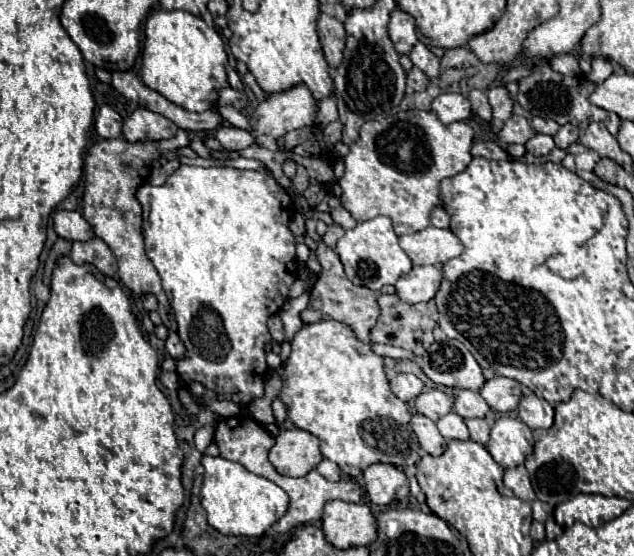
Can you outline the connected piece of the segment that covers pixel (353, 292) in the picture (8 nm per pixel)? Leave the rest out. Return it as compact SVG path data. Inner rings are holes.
M307 219L305 225L307 225L307 235L317 241L317 251L315 251L315 253L317 253L317 259L319 259L319 263L321 263L321 273L317 275L317 281L315 281L315 285L311 287L311 301L309 301L307 309L301 311L301 321L303 321L305 325L317 323L317 321L321 321L321 319L339 321L339 323L349 325L349 327L353 329L353 333L357 335L357 339L363 341L363 343L367 343L367 345L371 345L371 349L373 349L377 355L381 355L381 357L393 357L393 359L415 359L415 355L411 355L409 351L403 351L403 349L399 349L399 347L371 343L369 331L371 331L373 323L375 323L377 317L379 317L379 305L377 305L379 293L377 293L377 291L371 291L371 289L367 289L367 287L355 287L355 285L347 279L347 275L345 275L345 271L343 271L343 267L341 267L341 261L339 261L339 257L337 257L337 253L335 253L331 247L327 247L327 245L321 241L321 237L315 233L315 219Z

